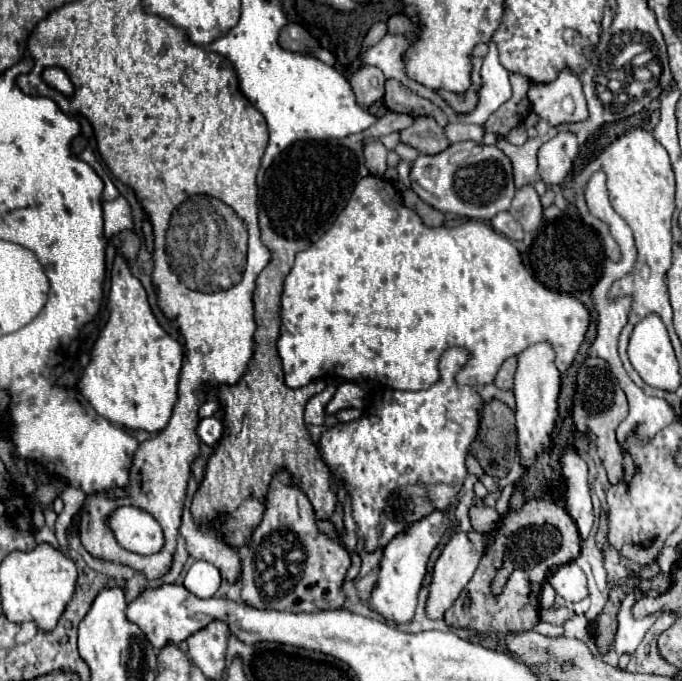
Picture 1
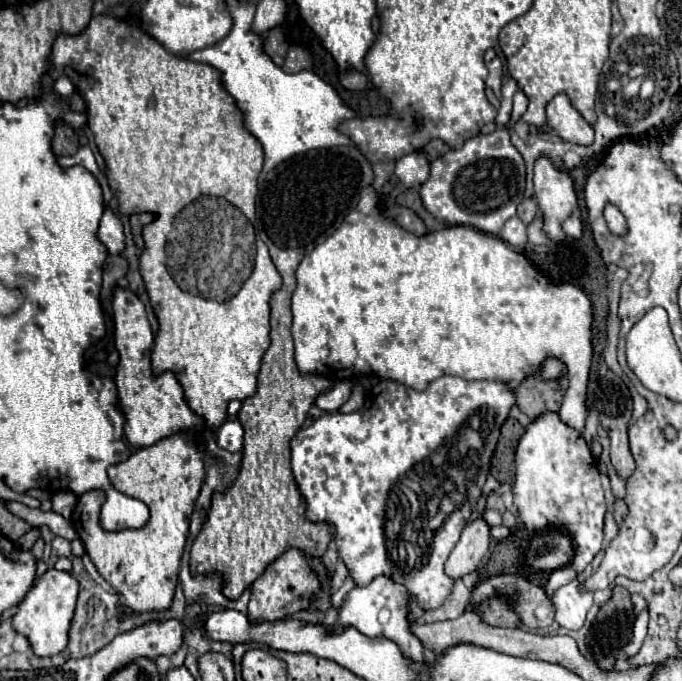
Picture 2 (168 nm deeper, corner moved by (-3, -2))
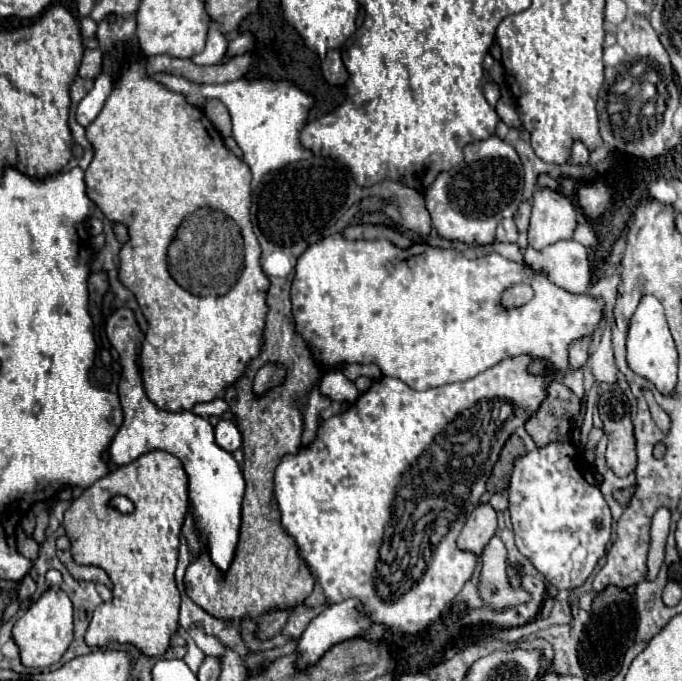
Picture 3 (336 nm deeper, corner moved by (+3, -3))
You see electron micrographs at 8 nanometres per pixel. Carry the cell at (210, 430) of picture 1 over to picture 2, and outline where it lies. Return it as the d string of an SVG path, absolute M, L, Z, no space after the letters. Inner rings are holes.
M226 420L220 430L216 432L216 444L228 452L240 452L242 450L242 426L238 420Z

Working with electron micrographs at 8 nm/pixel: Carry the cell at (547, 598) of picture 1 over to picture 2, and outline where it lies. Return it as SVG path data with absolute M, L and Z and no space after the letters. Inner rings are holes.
M546 412L530 420L524 434L520 436L516 448L516 478L514 478L514 504L518 508L520 520L528 532L562 528L574 540L574 558L568 566L558 568L548 578L544 592L548 598L568 582L572 582L594 554L602 546L602 528L604 528L604 492L598 480L598 470L594 456L584 436L578 430L572 430L566 422L560 420L556 412Z

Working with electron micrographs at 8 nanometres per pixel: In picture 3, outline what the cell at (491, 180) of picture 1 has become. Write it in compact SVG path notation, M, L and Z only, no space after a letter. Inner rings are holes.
M492 135L484 141L466 145L464 161L436 177L426 191L426 207L440 237L448 241L486 245L494 241L496 225L502 219L512 217L522 203L522 185L524 171L518 153L512 145Z

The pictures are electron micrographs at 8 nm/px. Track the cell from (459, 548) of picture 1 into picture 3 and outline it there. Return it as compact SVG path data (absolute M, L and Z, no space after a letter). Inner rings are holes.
M490 503L478 505L470 513L470 517L468 517L468 521L458 537L458 547L464 551L472 551L472 553L480 555L482 549L486 547L486 543L496 533L496 527L498 527L498 521L496 521L494 507Z

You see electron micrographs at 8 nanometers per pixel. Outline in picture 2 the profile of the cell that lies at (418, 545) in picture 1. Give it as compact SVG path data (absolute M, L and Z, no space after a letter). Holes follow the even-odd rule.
M384 576L374 578L368 586L356 586L348 594L348 598L344 600L344 604L340 608L336 628L354 626L370 638L390 638L400 646L404 656L408 656L412 660L424 660L422 644L410 630L410 620L408 620L408 616L410 616L410 608L408 608L410 598L412 596L408 594L408 590L404 590L404 586L400 586L400 582L392 582L390 578L384 578Z

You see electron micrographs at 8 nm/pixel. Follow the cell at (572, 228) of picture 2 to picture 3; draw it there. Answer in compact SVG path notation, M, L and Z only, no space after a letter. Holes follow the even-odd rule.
M584 219L584 223L580 223L580 225L576 227L574 239L576 239L578 243L582 243L584 247L596 247L596 245L598 245L598 235L596 235L596 231L592 229L592 225L590 225L588 219Z

